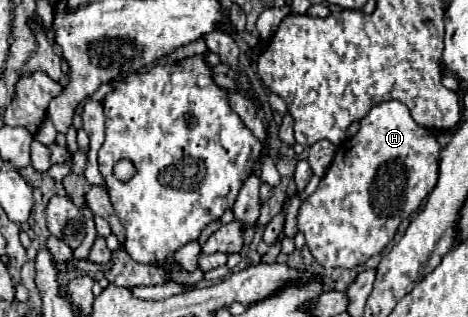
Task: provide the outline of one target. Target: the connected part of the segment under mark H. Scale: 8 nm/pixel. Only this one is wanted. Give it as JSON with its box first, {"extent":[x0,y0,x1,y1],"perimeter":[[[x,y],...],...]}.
{"extent":[297,100,441,268],"perimeter":[[[389,100],[373,106],[361,120],[359,132],[337,146],[325,178],[299,208],[297,228],[303,232],[305,246],[311,250],[317,264],[323,268],[355,268],[379,254],[393,240],[401,220],[415,212],[421,200],[435,188],[439,174],[439,152],[441,146],[437,138],[411,118],[409,108],[403,102]]]}

